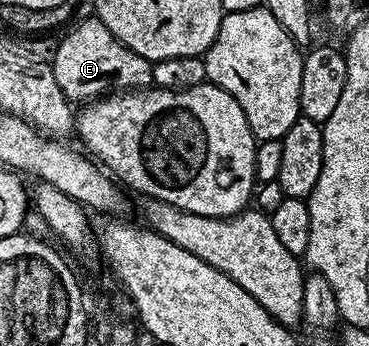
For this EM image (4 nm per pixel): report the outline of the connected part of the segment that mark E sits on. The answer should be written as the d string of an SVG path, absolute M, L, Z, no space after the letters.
M90 16L75 30L61 35L58 51L52 63L56 84L60 84L67 99L89 103L111 92L125 92L149 87L152 83L152 64L144 56L132 52L97 16Z

